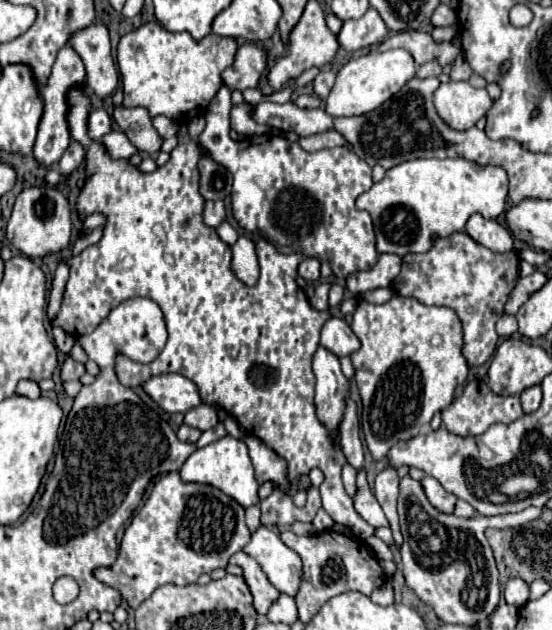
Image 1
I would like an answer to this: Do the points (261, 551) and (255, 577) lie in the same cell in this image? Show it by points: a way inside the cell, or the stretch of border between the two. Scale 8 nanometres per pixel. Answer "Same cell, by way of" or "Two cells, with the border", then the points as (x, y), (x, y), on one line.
Two cells, with the border (243, 551), (260, 564), (270, 583), (281, 594)

